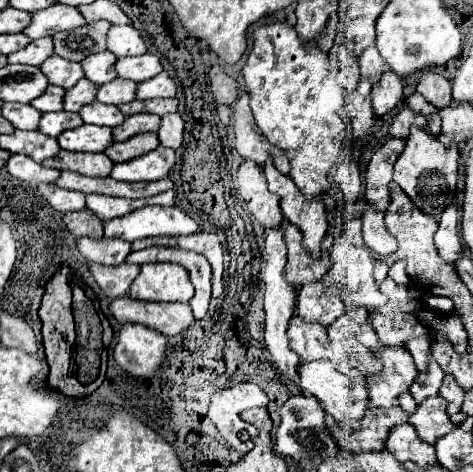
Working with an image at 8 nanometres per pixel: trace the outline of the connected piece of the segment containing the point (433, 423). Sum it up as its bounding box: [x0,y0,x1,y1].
[408,395,456,445]

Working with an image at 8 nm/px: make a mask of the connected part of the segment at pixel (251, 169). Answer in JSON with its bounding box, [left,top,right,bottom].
[236,161,284,229]

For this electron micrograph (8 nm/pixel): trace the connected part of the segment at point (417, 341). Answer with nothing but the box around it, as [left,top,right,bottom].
[406,337,432,373]

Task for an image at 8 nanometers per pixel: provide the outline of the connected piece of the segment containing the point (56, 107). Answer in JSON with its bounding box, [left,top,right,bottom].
[30,85,64,113]

